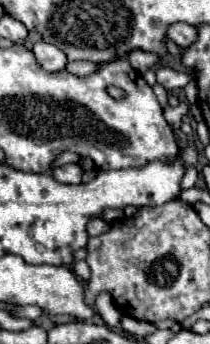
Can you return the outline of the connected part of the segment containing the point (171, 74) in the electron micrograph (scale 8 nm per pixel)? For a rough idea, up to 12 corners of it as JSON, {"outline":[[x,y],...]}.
{"outline":[[171,66],[157,70],[157,82],[167,90],[183,88],[191,80],[187,72]]}

